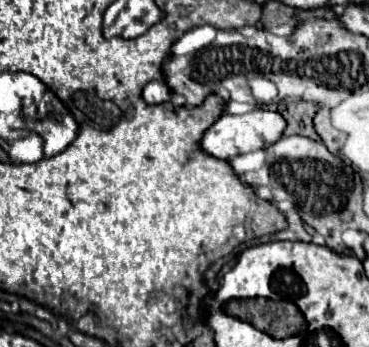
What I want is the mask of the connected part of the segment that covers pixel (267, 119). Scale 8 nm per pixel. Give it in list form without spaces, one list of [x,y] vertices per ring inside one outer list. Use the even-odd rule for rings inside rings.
[[[255,109],[251,113],[245,113],[245,115],[221,115],[203,135],[203,141],[201,141],[201,147],[217,157],[217,159],[229,159],[229,157],[235,157],[239,153],[249,153],[249,151],[257,151],[261,149],[263,145],[273,145],[275,141],[279,141],[283,137],[283,131],[285,131],[285,125],[287,121],[283,119],[281,113],[277,111],[267,111],[267,109]]]

